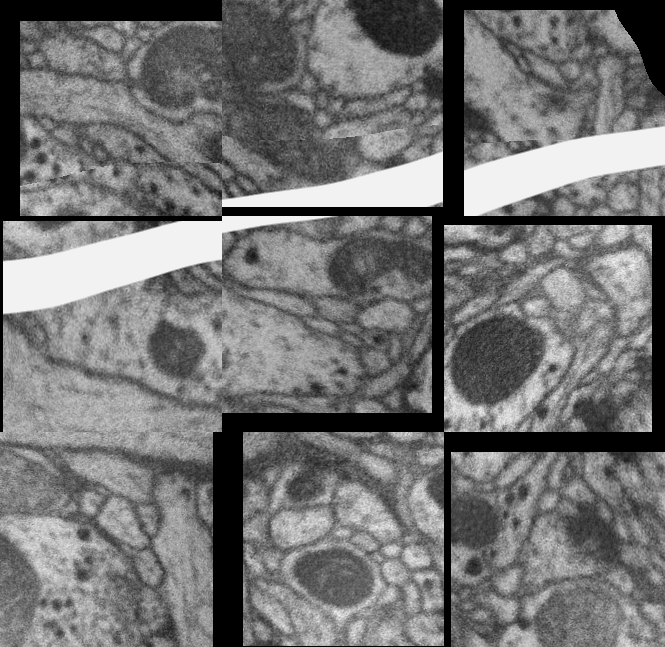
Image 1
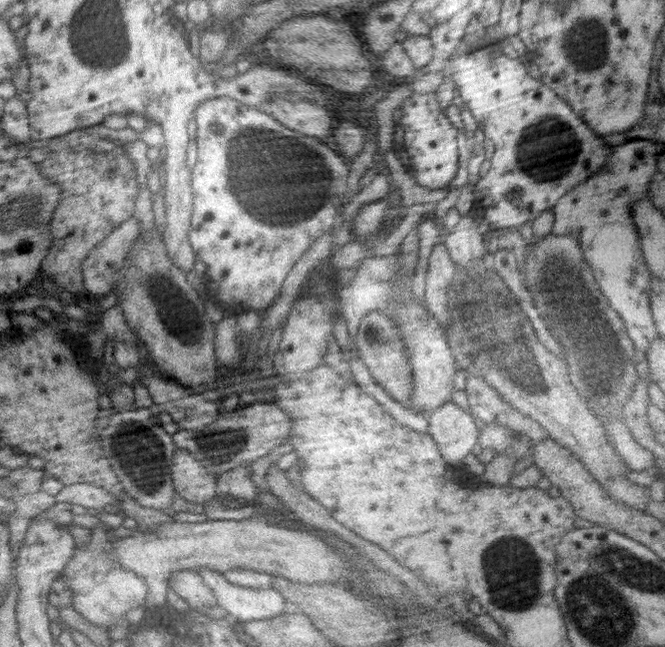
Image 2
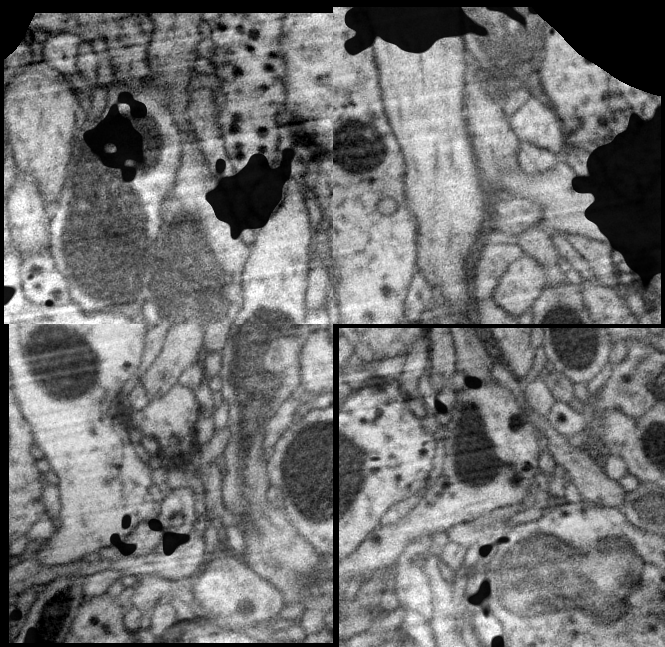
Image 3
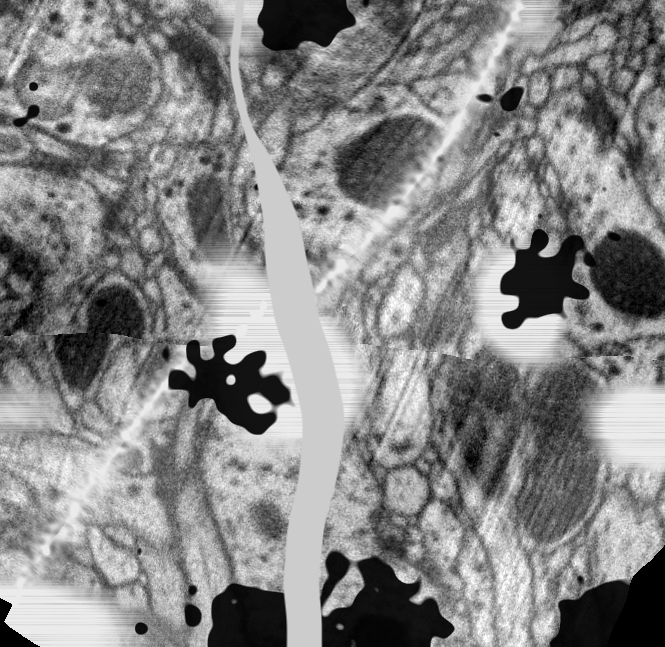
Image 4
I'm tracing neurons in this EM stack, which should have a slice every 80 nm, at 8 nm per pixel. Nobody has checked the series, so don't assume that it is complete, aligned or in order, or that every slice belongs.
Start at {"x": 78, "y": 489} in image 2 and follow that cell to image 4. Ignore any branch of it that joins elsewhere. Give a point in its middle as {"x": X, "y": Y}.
{"x": 18, "y": 376}

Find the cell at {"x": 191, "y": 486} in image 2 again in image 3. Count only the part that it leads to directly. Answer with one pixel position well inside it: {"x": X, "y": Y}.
{"x": 519, "y": 288}

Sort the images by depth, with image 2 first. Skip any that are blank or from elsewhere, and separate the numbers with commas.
2, 4, 1, 3

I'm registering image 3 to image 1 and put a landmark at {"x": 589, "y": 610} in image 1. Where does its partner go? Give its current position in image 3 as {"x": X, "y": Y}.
{"x": 522, "y": 581}

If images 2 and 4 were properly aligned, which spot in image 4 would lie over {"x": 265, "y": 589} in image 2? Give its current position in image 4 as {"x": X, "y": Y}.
{"x": 132, "y": 555}

